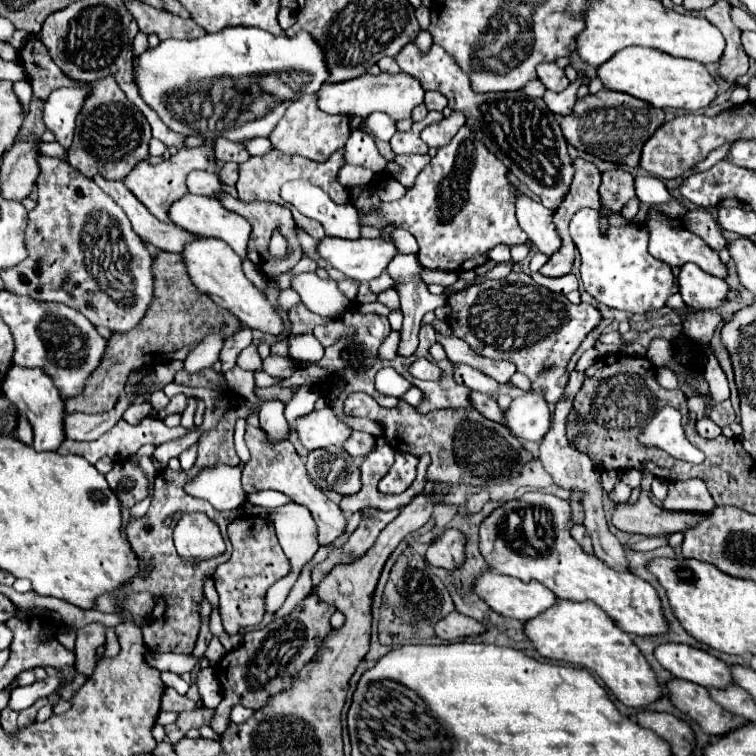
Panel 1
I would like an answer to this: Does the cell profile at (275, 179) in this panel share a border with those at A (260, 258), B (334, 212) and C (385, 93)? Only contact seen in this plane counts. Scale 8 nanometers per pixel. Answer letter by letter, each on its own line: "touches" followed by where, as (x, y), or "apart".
A: touches (259, 200)
B: touches (318, 187)
C: apart

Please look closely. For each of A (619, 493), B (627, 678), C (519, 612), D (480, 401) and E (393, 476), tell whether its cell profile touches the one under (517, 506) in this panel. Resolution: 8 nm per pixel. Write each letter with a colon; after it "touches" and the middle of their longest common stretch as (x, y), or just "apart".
A: apart
B: touches (600, 609)
C: touches (524, 580)
D: apart
E: apart

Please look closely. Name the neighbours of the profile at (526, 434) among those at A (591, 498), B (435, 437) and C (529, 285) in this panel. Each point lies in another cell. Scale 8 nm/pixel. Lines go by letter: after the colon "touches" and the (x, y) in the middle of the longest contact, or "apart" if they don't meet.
A: touches (547, 431)
B: touches (512, 434)
C: touches (541, 394)

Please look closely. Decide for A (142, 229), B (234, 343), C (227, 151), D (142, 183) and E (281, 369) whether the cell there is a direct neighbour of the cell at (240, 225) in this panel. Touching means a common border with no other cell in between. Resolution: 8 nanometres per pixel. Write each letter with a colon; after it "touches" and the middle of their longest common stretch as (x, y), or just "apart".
A: touches (182, 228)
B: apart
C: apart
D: touches (171, 205)
E: apart

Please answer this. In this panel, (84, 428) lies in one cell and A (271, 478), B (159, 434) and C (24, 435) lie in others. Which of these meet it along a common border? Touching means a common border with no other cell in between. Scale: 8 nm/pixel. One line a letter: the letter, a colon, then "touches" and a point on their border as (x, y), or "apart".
A: apart
B: touches (97, 437)
C: apart

